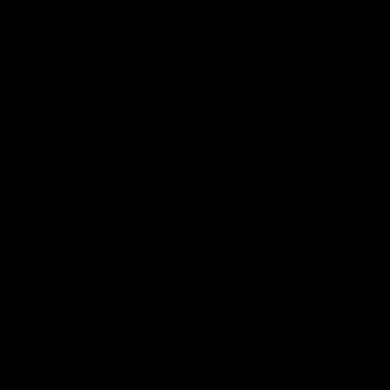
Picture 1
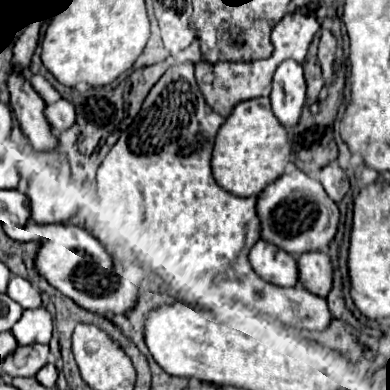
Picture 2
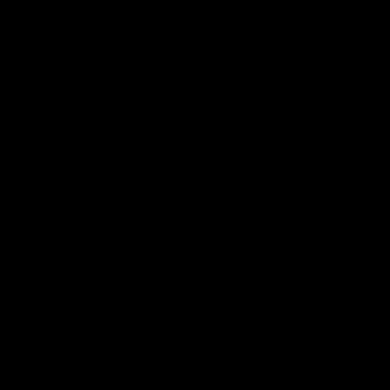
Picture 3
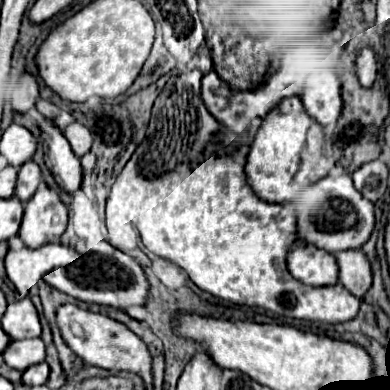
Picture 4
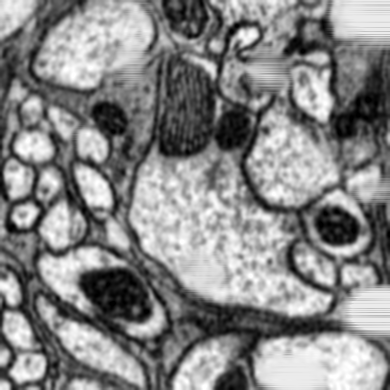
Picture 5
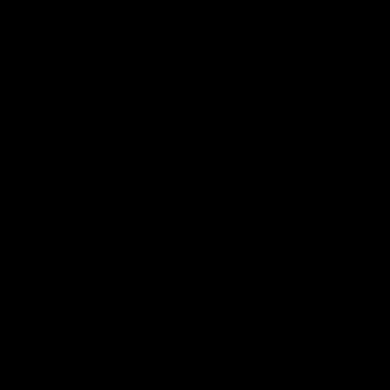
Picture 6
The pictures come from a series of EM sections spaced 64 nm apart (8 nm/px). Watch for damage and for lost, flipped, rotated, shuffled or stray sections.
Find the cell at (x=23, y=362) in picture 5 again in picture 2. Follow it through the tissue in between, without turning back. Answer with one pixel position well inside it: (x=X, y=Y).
(x=26, y=361)

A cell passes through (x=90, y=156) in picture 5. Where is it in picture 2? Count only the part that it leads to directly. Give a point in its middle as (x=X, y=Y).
(x=61, y=114)

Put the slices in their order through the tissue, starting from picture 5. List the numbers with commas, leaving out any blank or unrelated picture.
5, 4, 2

